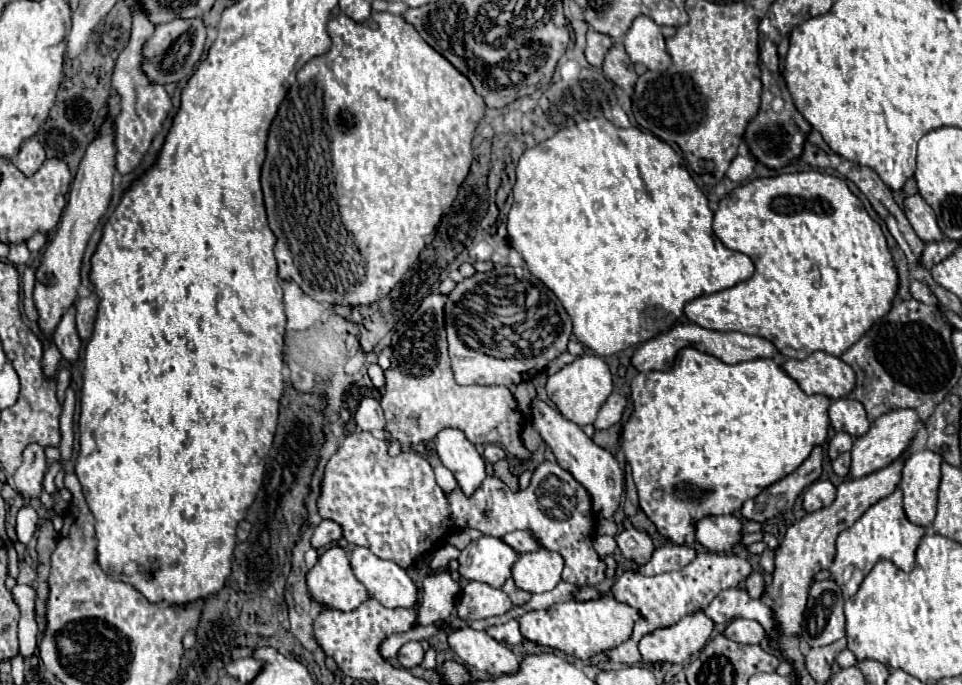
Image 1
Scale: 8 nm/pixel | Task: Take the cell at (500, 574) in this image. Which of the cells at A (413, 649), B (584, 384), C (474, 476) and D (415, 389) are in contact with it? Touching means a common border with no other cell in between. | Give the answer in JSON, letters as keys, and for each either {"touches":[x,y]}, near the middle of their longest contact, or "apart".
{"A":"apart","B":"apart","C":"apart","D":"apart"}

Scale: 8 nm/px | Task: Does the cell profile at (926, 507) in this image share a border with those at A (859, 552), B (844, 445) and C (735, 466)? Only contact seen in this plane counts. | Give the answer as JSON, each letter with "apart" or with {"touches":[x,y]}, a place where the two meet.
{"A":{"touches":[906,513]},"B":"apart","C":"apart"}

